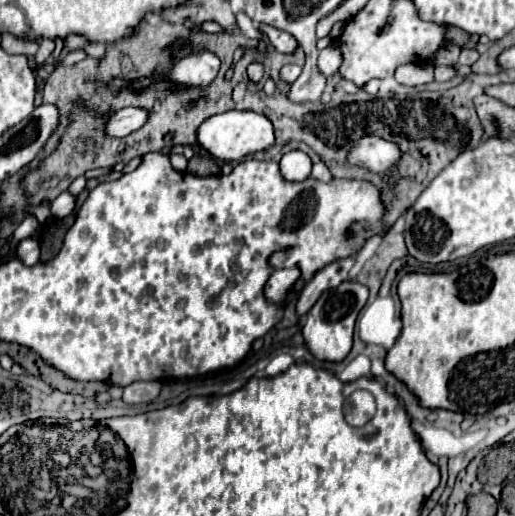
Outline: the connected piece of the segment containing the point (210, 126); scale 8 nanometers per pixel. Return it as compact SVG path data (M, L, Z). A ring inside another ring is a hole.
M227 111L221 115L213 115L207 119L199 131L197 131L197 141L217 159L223 161L241 161L249 155L255 155L259 151L265 151L275 145L275 133L271 121L255 111Z

